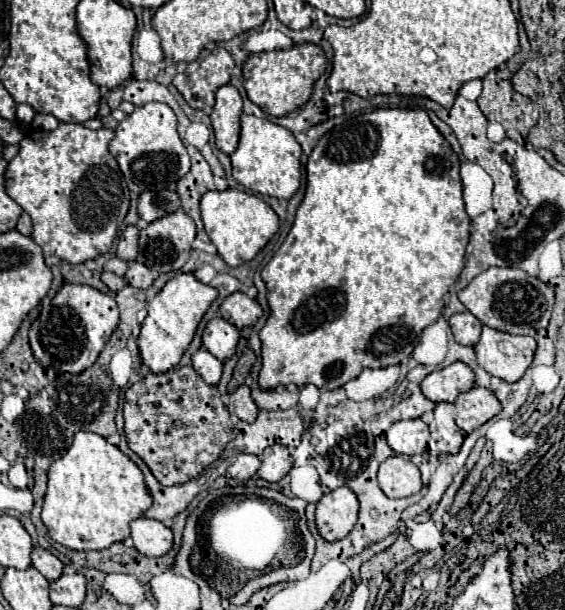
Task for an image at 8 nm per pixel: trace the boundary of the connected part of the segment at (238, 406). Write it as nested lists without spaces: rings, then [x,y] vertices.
[[[239,386],[227,402],[227,410],[231,416],[243,420],[243,422],[255,422],[257,418],[257,406],[251,400],[251,392],[247,386]]]

